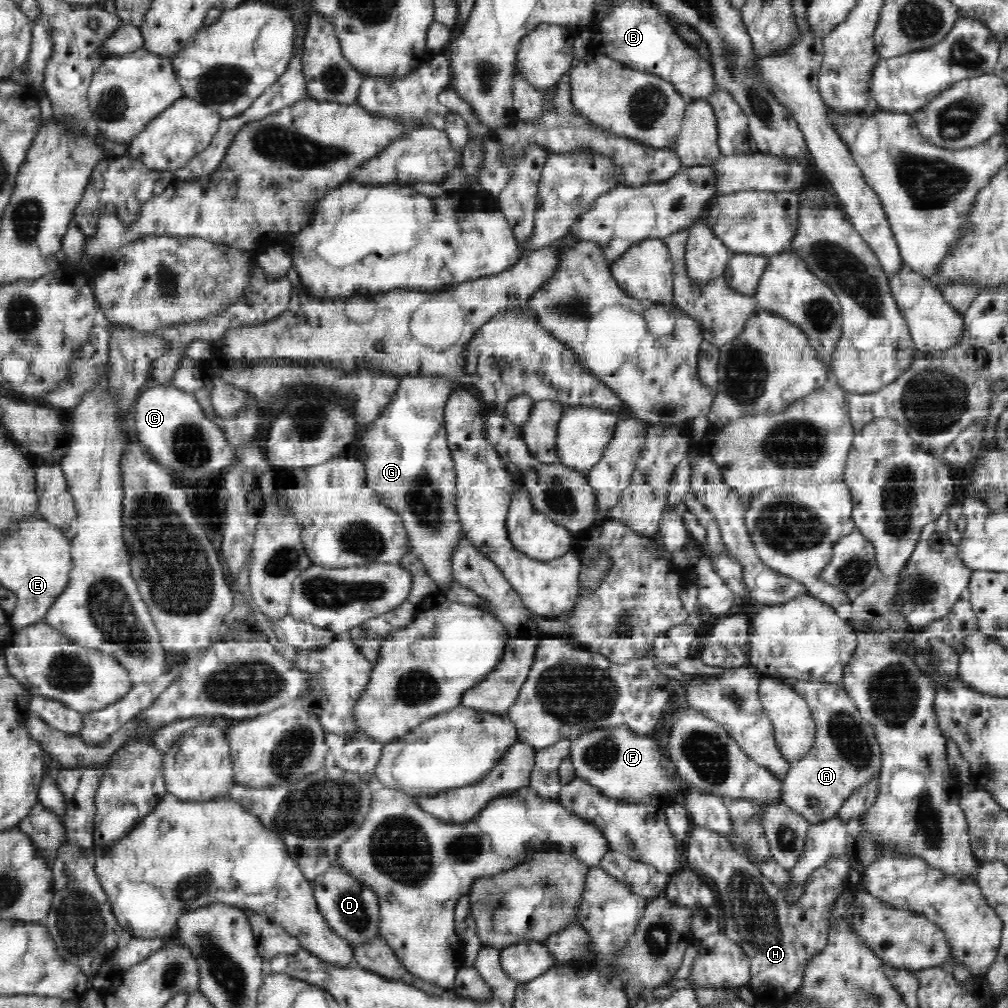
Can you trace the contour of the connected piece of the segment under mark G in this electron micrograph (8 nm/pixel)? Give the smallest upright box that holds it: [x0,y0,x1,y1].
[362,375,463,593]

